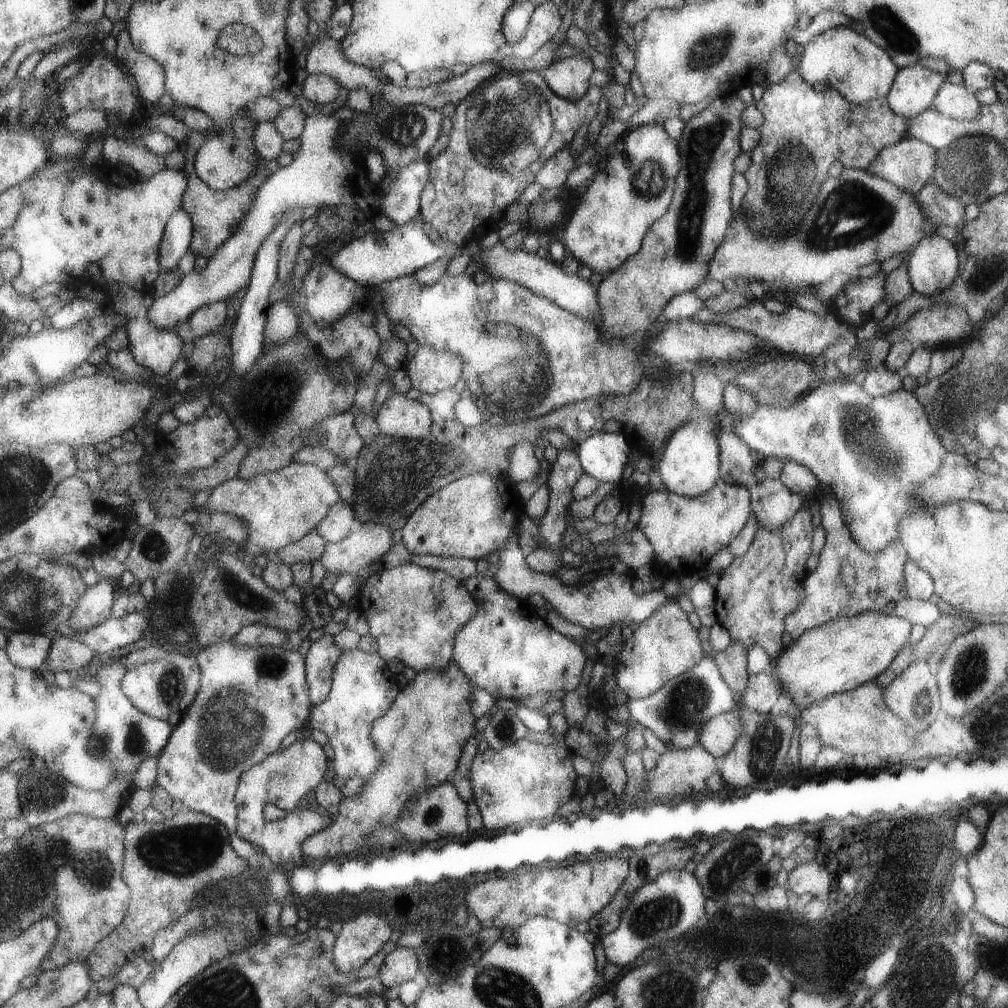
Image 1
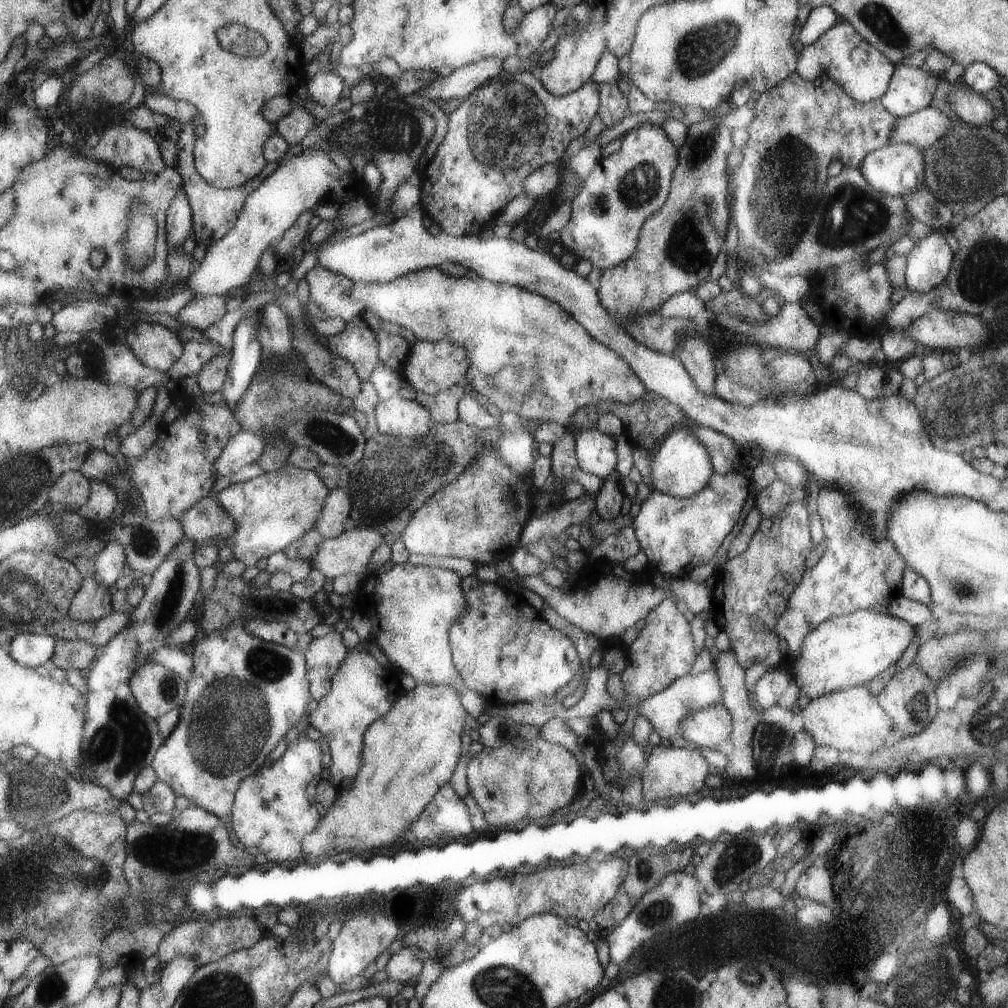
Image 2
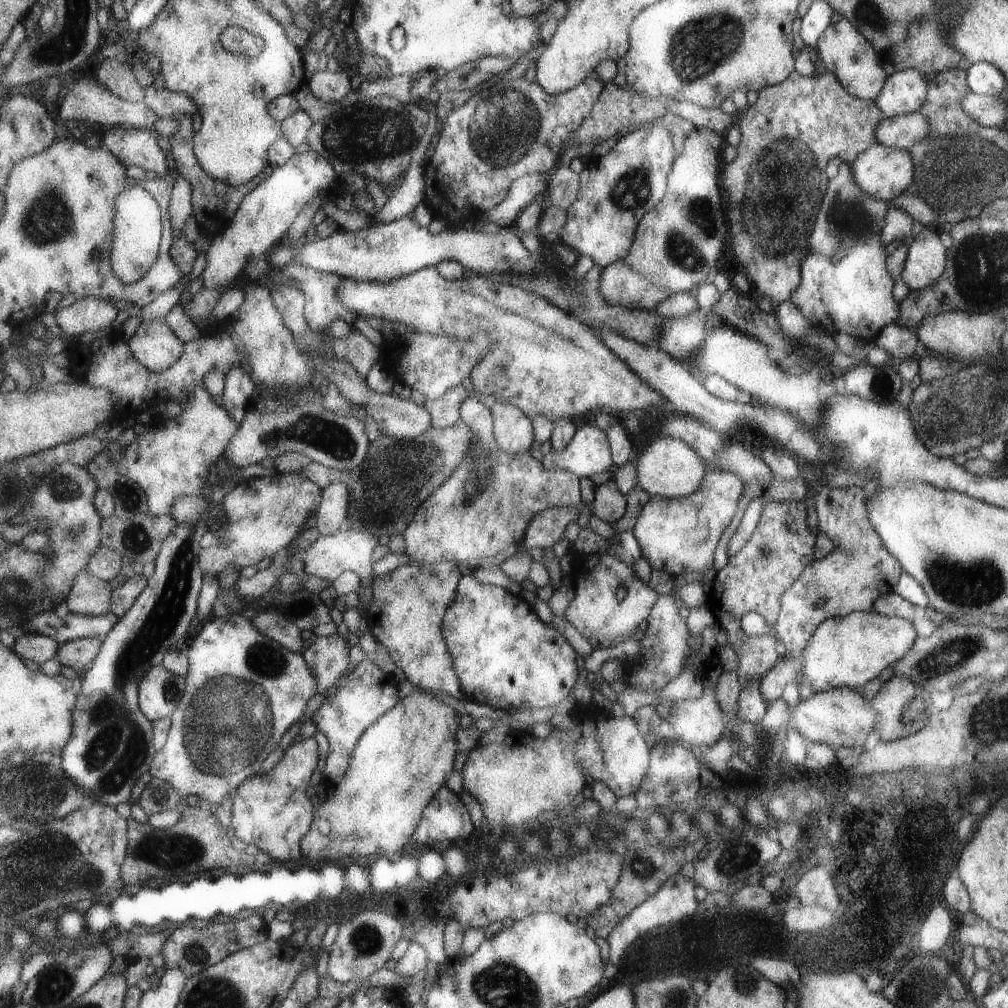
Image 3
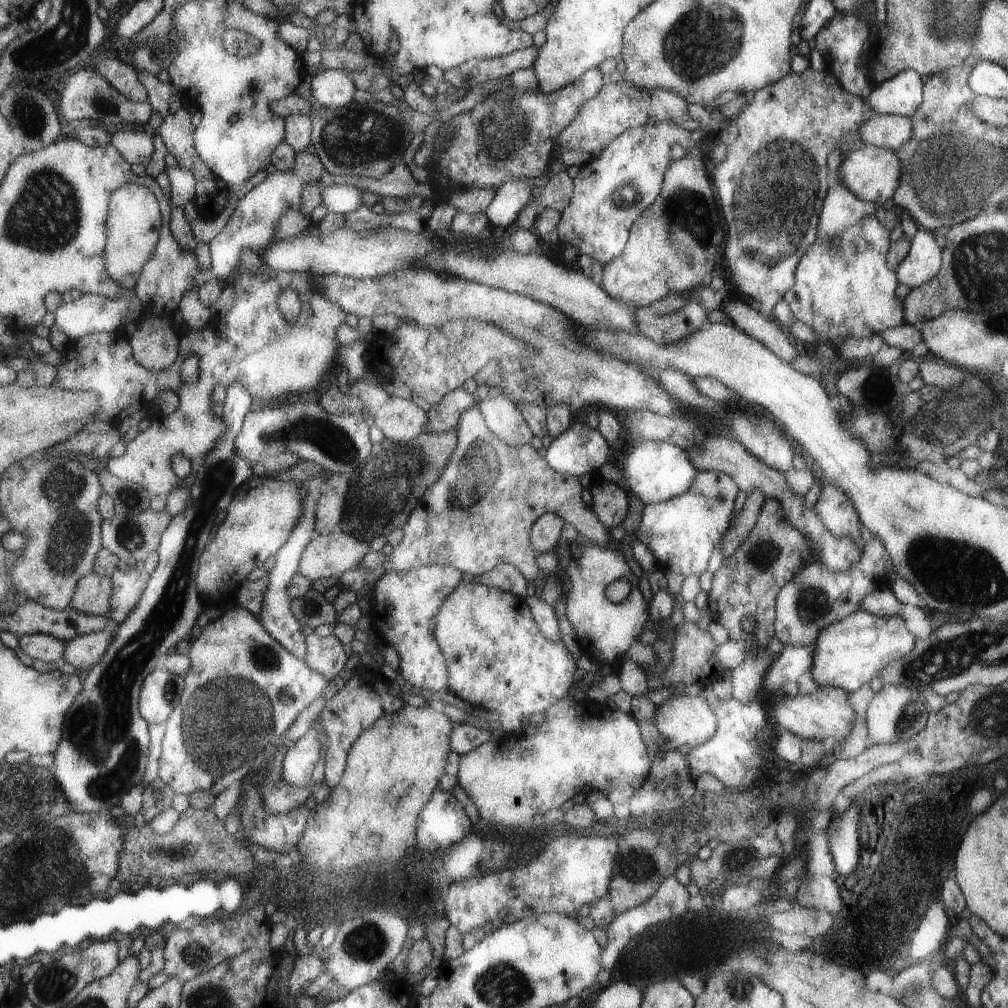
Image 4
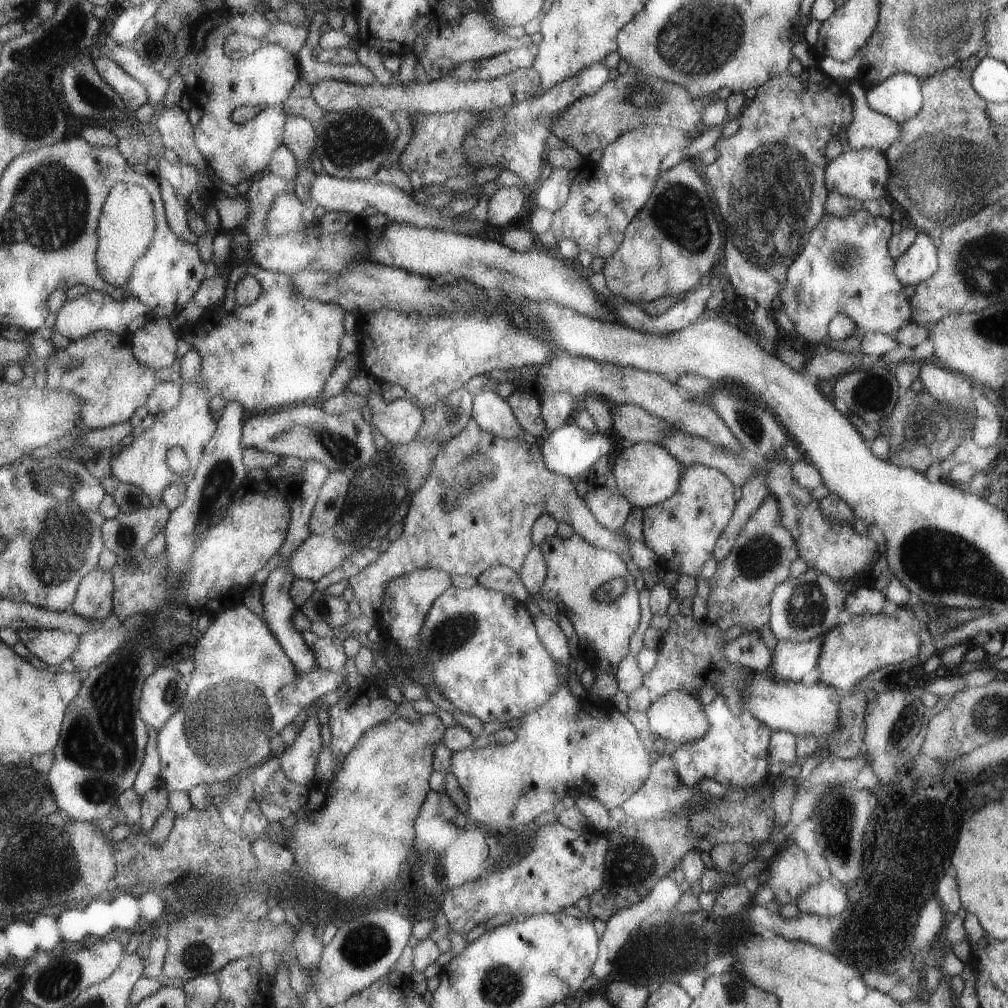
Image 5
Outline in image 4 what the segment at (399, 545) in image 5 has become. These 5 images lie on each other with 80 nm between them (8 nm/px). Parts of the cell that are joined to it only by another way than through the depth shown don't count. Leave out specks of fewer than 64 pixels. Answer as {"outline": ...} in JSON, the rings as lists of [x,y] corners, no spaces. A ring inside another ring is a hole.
{"outline":[[[479,403],[463,414],[459,424],[458,444],[450,464],[443,468],[443,475],[435,484],[427,488],[418,508],[414,509],[404,527],[402,540],[393,548],[387,549],[387,560],[379,568],[353,569],[341,576],[345,589],[355,593],[362,592],[372,602],[375,585],[387,572],[409,571],[416,567],[441,565],[455,566],[463,573],[477,578],[490,572],[499,564],[513,564],[527,581],[537,584],[541,578],[541,588],[545,587],[547,578],[541,574],[535,550],[531,547],[531,530],[541,516],[555,512],[573,526],[581,536],[591,540],[593,545],[602,547],[607,544],[606,526],[590,510],[586,510],[581,501],[579,478],[556,472],[550,468],[542,450],[537,450],[530,443],[512,446],[499,438],[487,428],[487,422],[479,410]],[[481,474],[483,484],[489,490],[469,504],[461,504],[465,488],[471,488],[471,478],[477,480]]]}

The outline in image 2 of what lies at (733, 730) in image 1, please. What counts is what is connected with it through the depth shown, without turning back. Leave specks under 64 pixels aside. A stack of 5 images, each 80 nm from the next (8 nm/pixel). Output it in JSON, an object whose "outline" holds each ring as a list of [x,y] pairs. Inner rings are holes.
{"outline":[[[719,703],[691,711],[679,721],[681,743],[715,751],[732,731],[729,713]]]}

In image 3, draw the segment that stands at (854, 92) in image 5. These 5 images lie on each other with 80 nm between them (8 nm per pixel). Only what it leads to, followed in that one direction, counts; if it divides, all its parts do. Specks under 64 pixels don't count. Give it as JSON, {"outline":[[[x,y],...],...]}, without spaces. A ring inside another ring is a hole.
{"outline":[[[917,111],[883,118],[873,130],[873,138],[877,145],[905,151],[911,144],[923,140],[925,134],[927,120]]]}

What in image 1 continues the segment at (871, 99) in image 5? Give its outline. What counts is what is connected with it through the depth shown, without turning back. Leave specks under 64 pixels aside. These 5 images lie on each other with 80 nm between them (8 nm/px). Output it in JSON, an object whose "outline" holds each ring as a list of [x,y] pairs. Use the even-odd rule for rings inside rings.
{"outline":[[[919,63],[898,69],[885,96],[888,107],[905,118],[931,106],[935,92],[945,81],[945,76],[925,68]]]}

